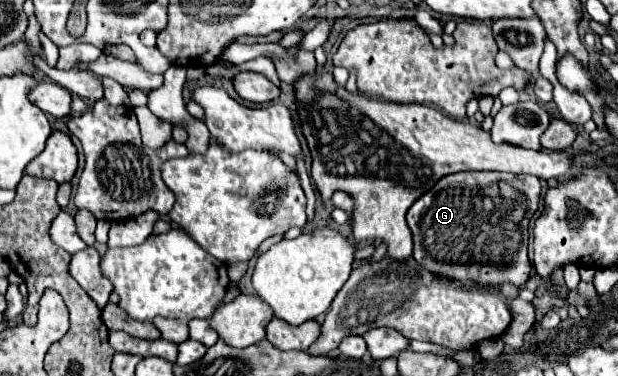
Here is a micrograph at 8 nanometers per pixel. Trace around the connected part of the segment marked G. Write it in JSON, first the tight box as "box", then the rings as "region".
{"box":[407,172,541,288],"region":[[[455,172],[437,180],[407,212],[407,224],[413,232],[413,258],[417,264],[435,276],[455,278],[461,282],[477,282],[483,286],[513,284],[523,288],[531,274],[527,258],[529,220],[533,218],[541,196],[541,182],[537,176],[519,176],[509,172]]]}

